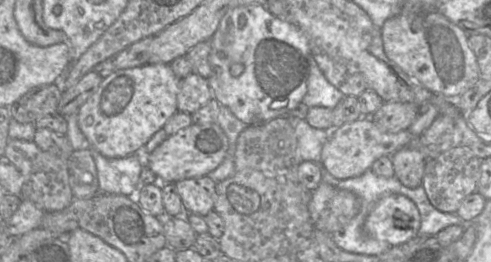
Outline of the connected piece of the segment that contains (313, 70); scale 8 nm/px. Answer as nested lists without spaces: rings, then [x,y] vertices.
[[[310,56],[310,75],[307,92],[302,102],[310,107],[325,107],[333,109],[345,95],[333,86],[318,67],[313,56]]]

